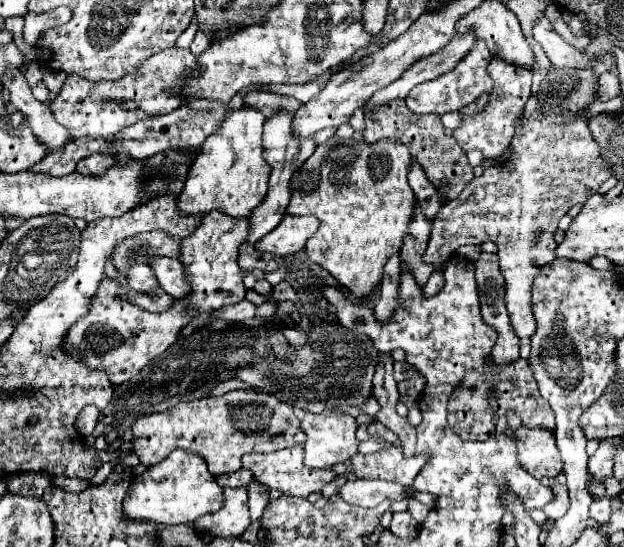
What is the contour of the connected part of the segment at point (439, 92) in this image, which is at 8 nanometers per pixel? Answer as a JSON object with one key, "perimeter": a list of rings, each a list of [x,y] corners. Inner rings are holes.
{"perimeter":[[[479,39],[473,45],[473,49],[465,55],[465,59],[461,59],[459,65],[451,73],[445,73],[433,81],[427,81],[427,83],[413,87],[411,93],[405,97],[407,107],[413,113],[437,113],[437,115],[443,115],[449,111],[459,111],[461,107],[473,103],[479,95],[493,91],[493,79],[487,73],[489,63],[491,63],[491,53],[485,47],[485,41]]]}

